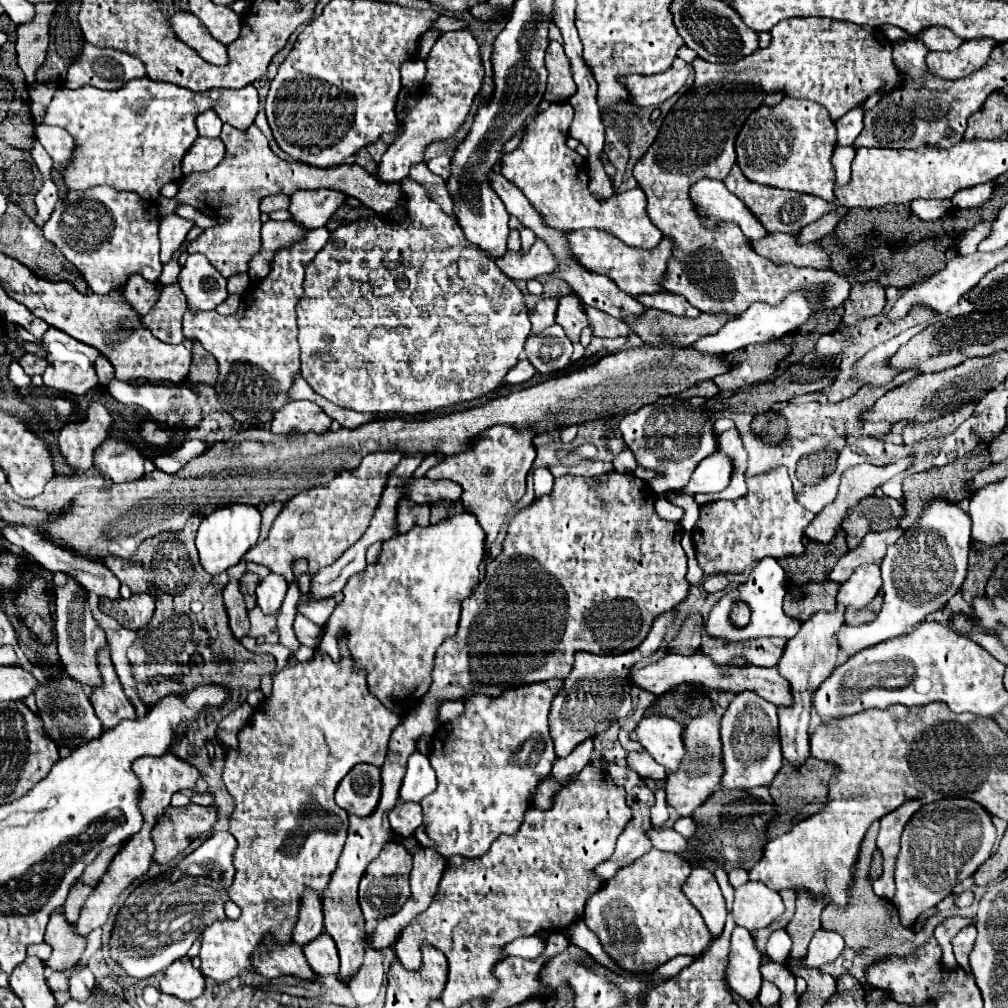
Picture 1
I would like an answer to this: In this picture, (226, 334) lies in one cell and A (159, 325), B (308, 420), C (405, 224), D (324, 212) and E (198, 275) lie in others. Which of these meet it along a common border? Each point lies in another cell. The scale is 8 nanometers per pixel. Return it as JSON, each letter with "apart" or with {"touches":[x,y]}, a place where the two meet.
{"A":{"touches":[181,323]},"B":{"touches":[276,410]},"C":{"touches":[302,296]},"D":{"touches":[317,227]},"E":{"touches":[200,309]}}

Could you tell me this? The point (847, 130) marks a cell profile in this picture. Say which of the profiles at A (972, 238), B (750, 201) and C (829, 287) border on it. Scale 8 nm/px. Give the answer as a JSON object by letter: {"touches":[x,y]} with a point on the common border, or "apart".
{"A":"apart","B":"apart","C":{"touches":[847,113]}}

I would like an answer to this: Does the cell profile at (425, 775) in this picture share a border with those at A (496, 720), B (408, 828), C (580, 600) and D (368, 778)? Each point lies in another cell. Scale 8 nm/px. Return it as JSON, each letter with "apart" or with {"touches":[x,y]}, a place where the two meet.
{"A":{"touches":[435,776]},"B":{"touches":[409,801]},"C":{"touches":[404,774]},"D":"apart"}

